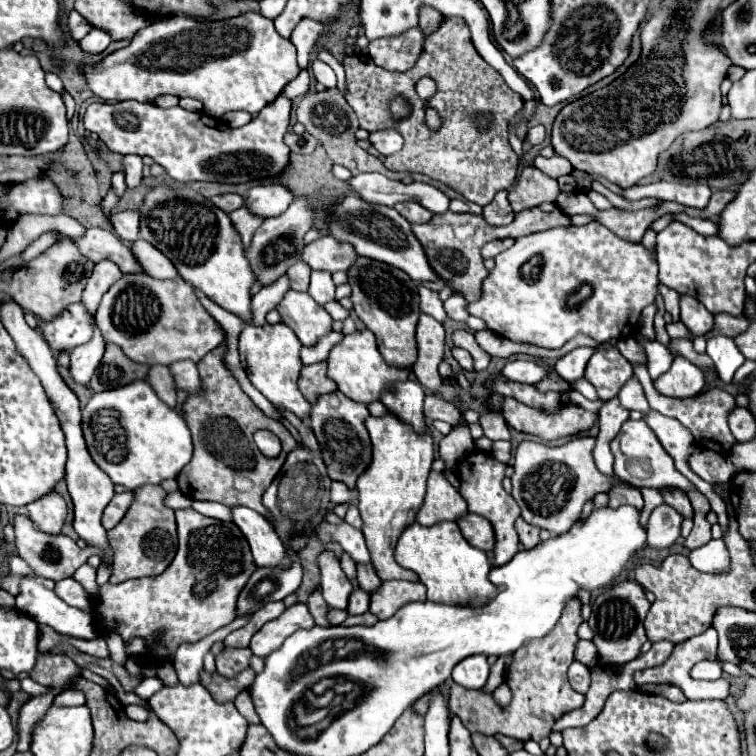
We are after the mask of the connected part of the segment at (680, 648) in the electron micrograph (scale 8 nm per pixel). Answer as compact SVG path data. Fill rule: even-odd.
M711 626L709 630L705 630L703 634L683 642L683 644L677 644L671 652L671 656L661 664L661 666L655 666L655 668L647 668L647 670L639 670L635 672L635 684L641 686L641 684L673 684L677 688L683 690L684 695L689 700L711 700L711 698L717 698L717 700L725 700L729 696L729 682L725 678L719 678L715 682L705 682L703 680L694 681L689 676L689 668L699 662L699 660L705 660L705 658L713 658L717 654L717 632L715 628Z

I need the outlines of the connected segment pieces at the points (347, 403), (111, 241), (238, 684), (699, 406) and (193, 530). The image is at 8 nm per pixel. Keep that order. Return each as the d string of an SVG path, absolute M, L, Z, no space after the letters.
M339 390L333 394L325 394L311 408L311 428L321 444L321 452L323 452L323 460L327 464L329 476L333 480L345 482L349 488L355 488L357 476L369 466L369 460L371 460L371 442L365 428L367 416L369 416L369 410L365 404L353 402L351 398L343 396Z
M89 228L83 238L73 238L73 240L79 246L79 250L87 258L91 258L93 262L109 258L121 268L123 274L143 272L143 268L139 268L139 260L135 260L133 252L131 252L131 248L125 246L115 236L115 232L107 232L107 230L101 230L101 228Z
M249 668L233 678L223 678L217 672L215 674L201 672L201 684L211 692L211 696L217 702L233 702L241 690L249 688L253 678L255 678L255 672Z
M635 364L633 366L633 372L637 376L637 380L641 382L643 390L645 390L645 396L649 400L649 406L657 412L661 412L663 416L671 416L671 418L677 418L683 426L687 426L695 438L695 442L703 448L709 448L713 452L719 452L719 454L729 454L731 446L735 444L735 438L729 430L729 424L727 424L727 418L729 414L735 410L735 398L727 392L727 390L721 390L721 388L709 388L709 390L703 390L699 392L697 396L691 396L691 398L669 398L669 396L663 396L659 394L655 388L653 388L653 380L647 372L647 366L645 364Z
M193 508L175 510L177 516L177 532L179 532L179 548L173 558L173 564L159 576L153 578L137 578L125 580L121 584L103 584L99 586L99 594L93 598L93 612L99 624L99 636L107 636L109 632L117 632L123 642L131 642L133 638L141 638L147 644L147 654L155 650L155 646L165 648L171 656L185 642L199 642L211 632L227 626L237 618L235 604L239 596L239 586L245 586L249 576L255 572L255 562L249 550L249 544L241 530L231 522L221 522L215 518L207 518Z

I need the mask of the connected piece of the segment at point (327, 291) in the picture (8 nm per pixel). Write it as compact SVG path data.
M317 272L311 274L311 286L309 286L309 294L313 296L313 300L317 304L327 304L331 300L335 300L335 284L329 272Z

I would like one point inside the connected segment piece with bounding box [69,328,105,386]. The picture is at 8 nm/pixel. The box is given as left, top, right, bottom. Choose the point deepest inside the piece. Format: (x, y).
(84, 359)

